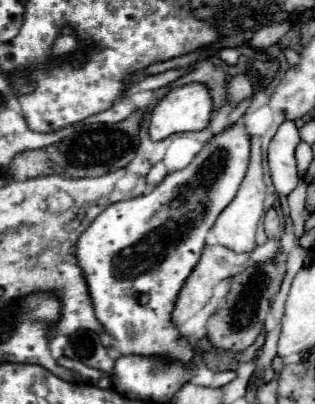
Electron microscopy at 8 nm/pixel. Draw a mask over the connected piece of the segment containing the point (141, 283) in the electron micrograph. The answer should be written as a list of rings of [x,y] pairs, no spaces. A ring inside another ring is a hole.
[[[236,123],[224,129],[220,135],[214,135],[212,141],[194,157],[188,167],[166,175],[164,181],[152,193],[106,207],[80,235],[76,243],[78,267],[82,269],[82,275],[86,279],[96,319],[110,335],[112,349],[116,353],[160,357],[166,363],[182,365],[190,365],[194,361],[196,347],[172,323],[172,311],[176,307],[180,289],[186,285],[186,279],[200,261],[206,233],[214,225],[216,217],[224,211],[224,207],[234,199],[246,175],[248,157],[248,135],[242,123]],[[140,295],[148,295],[148,301],[140,303]]]

